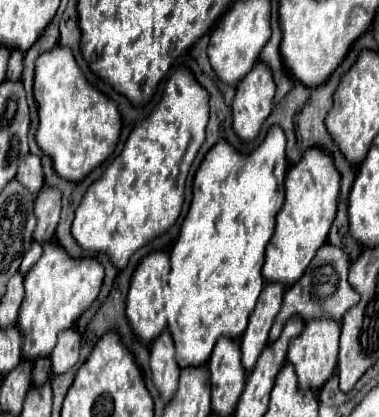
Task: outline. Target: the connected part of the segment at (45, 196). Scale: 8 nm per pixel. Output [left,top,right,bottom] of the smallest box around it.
[34,186,60,242]

